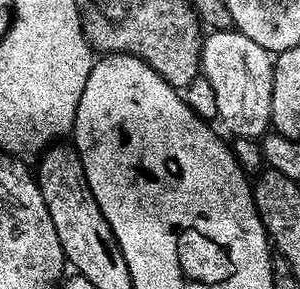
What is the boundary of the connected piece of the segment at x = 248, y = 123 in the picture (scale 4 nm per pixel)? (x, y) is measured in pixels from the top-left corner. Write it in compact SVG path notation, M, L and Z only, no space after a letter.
M237 30L230 32L208 31L203 38L201 50L201 75L209 78L217 97L219 120L229 131L232 137L259 138L270 129L269 101L273 95L273 66L275 61L272 53L266 52L253 38L241 34Z

